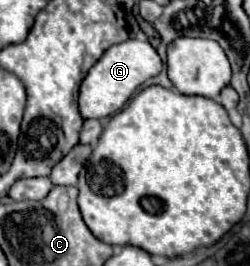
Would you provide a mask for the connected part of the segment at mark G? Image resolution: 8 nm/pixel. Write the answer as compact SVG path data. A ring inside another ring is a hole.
M127 40L121 44L111 46L103 58L89 70L87 78L81 84L79 92L79 112L81 116L87 118L107 118L117 114L125 102L131 98L131 94L149 78L157 76L161 72L163 64L157 54L157 50L149 42L141 40Z

